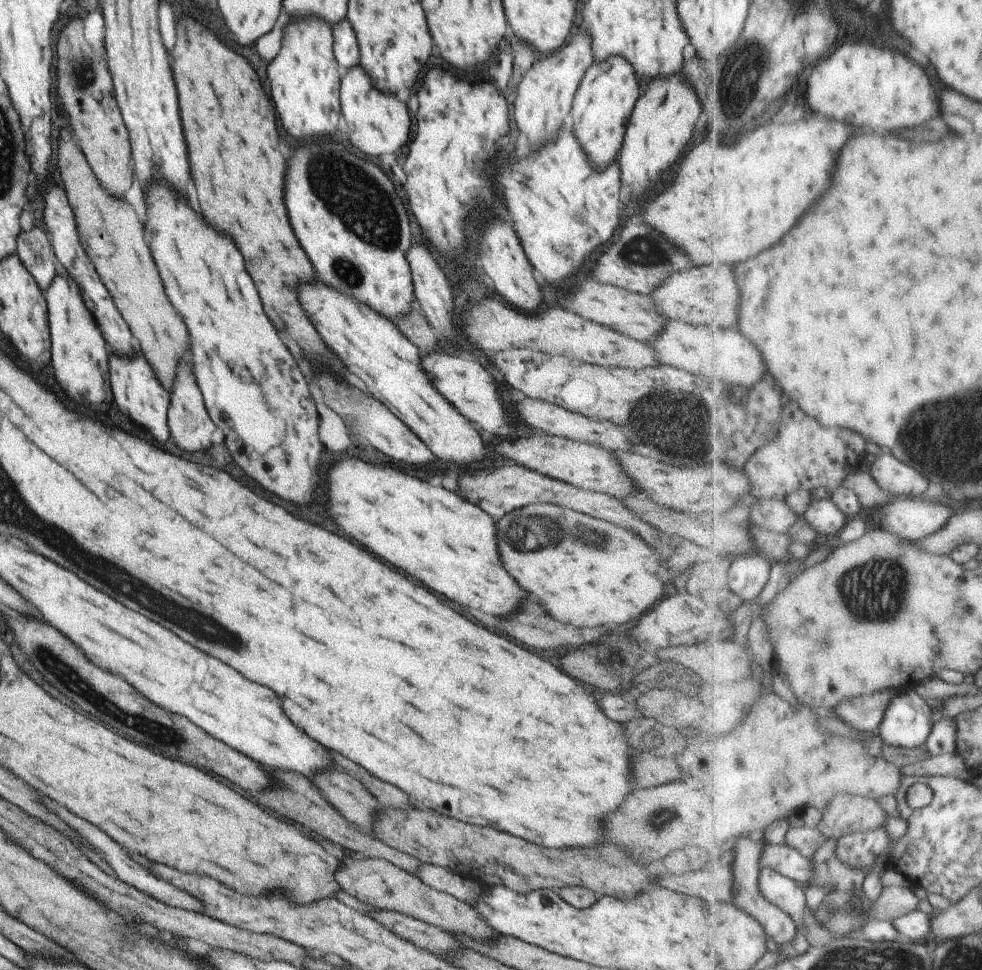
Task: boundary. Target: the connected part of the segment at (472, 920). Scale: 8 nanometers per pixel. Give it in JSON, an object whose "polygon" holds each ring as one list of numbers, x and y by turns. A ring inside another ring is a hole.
{"polygon":[[365,858,361,862,347,860,343,866,345,868,335,872,335,882,341,886,343,892,361,903,372,906,375,910,397,912,397,914,403,914,409,918,413,917,419,922,430,924,445,932,467,934,475,942,487,942,493,936,498,936,483,922,483,918,479,918,479,914,473,908,469,908,468,904,449,894,429,888,416,876,397,868,387,860,381,860,381,858,375,858,375,860]]}

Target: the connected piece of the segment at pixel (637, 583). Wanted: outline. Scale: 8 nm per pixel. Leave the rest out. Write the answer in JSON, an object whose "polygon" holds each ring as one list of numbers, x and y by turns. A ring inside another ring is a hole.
{"polygon":[[545,503,522,506,521,508,513,509,511,512,507,512,502,516,503,518,501,518,501,522,497,522,497,526,501,526,501,536,497,536,497,548,499,548,499,552,501,552,501,560,503,560,505,568,509,570,509,574,511,574,511,576,513,576,513,578,521,584,521,588,529,590,529,594,531,594,531,596,535,596,535,598,539,598,539,600,541,600,541,604,543,604,543,600,545,600,545,610,547,610,547,614,551,614,551,616,555,618,555,622,561,624,572,624,577,628,583,627,588,629,594,627,612,627,618,624,627,624,627,622,633,622,633,620,640,618,643,612,647,612,647,610,649,610,649,608,651,608,657,600,660,600,672,589,669,583,663,583,663,580,657,576,657,573,661,570,661,566,659,565,659,557,653,551,649,550,646,544,639,540,637,536,633,536,633,533,630,533,624,528,613,526,610,522,595,519,589,515,584,515,574,510],[525,518,528,518,527,529,529,529,531,536,533,536,533,538,537,540,537,544,539,544,539,547,535,547,535,549,543,548,543,550,525,550,524,547,521,548,523,540,517,539,516,528,517,524,523,524,523,522,525,522]]}

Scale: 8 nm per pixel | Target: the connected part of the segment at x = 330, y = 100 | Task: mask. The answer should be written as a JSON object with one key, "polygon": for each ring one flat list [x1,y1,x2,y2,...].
{"polygon":[[311,16,307,22,301,20,301,24,285,26,281,50,267,66,269,98,275,106,279,124,289,134,289,138,297,142,333,136,337,130,341,110,339,80,342,69,333,56,331,31,331,26,325,20,315,16]]}

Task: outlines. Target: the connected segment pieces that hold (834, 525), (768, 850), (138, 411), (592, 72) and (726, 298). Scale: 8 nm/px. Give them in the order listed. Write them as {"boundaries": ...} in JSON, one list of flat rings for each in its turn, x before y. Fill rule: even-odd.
{"boundaries":[[[817,499,809,504,802,517,811,524,811,528,821,536,837,535,848,521,839,506,831,499]],[[765,844,763,856,759,858,761,868,772,868,775,872,801,882,805,887,813,878,813,862,810,855,803,856,801,852,785,844]],[[137,351,131,358,119,358,115,354,108,354,107,372,109,373,111,392,113,392,113,402,119,406,123,416,129,418,133,424,145,428,145,432,155,442,165,442,169,436,166,421,169,393,161,388,153,370,149,368,147,360]],[[609,56,599,64,593,62,579,82,567,122,595,172,607,168,621,148,629,114,639,98,637,87,638,79,633,68,621,56]],[[691,268,675,272,661,282,661,286,651,294,651,300,661,308,661,314,669,320,683,320,691,326,737,326,739,324,739,284,733,268,705,270],[705,300,705,302,703,302],[729,304,731,304,731,324,729,324]]]}

